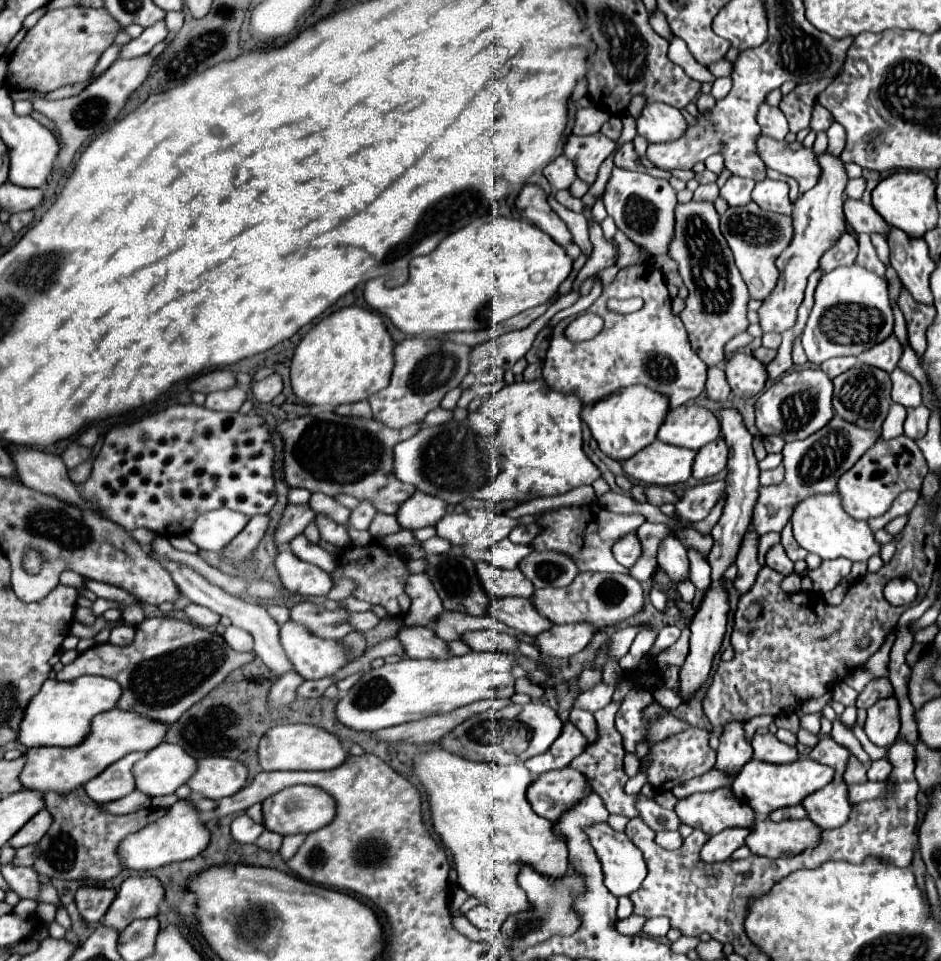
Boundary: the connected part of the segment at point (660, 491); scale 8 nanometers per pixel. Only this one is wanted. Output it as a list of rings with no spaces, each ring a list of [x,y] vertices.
[[[645,485],[643,487],[643,493],[647,497],[649,503],[653,505],[663,505],[663,503],[675,503],[677,501],[677,495],[665,487],[655,487],[655,485]]]

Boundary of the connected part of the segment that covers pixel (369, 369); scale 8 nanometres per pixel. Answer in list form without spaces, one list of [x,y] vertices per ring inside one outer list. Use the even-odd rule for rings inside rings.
[[[345,307],[321,319],[297,345],[295,355],[291,359],[291,389],[301,403],[335,409],[337,405],[343,405],[343,403],[365,401],[375,391],[381,391],[383,387],[387,387],[391,371],[393,371],[393,363],[395,363],[393,341],[381,317],[373,311],[365,311],[359,307]]]

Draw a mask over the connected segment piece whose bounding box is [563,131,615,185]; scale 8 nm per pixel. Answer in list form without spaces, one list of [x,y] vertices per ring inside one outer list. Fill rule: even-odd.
[[[601,131],[593,135],[571,133],[563,145],[563,153],[575,163],[577,177],[589,185],[597,179],[599,165],[613,153],[613,149],[615,141],[605,137]]]

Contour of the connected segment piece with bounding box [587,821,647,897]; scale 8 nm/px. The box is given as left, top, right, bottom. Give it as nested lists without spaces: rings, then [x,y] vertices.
[[[599,823],[593,827],[587,827],[587,839],[591,843],[591,847],[597,853],[597,859],[601,861],[601,869],[603,869],[603,877],[605,877],[605,887],[615,895],[615,897],[623,897],[623,895],[631,895],[633,891],[637,891],[647,875],[647,867],[643,863],[643,855],[639,853],[639,849],[627,839],[625,833],[615,831],[613,827],[609,827],[609,823]]]

